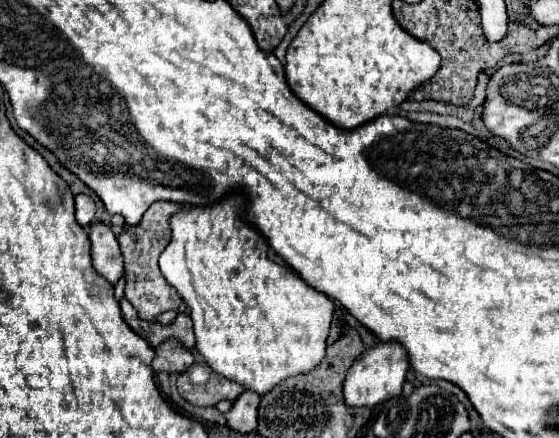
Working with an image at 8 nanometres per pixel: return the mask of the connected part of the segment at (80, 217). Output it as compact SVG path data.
M77 194L75 196L75 214L77 214L77 222L81 226L91 224L91 220L95 218L95 202L87 194Z

